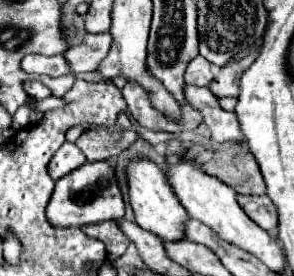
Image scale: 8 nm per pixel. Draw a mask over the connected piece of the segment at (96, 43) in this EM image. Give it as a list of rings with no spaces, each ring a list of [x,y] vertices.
[[[87,34],[79,46],[71,46],[63,56],[71,66],[71,74],[93,72],[105,60],[113,44],[111,34]]]

